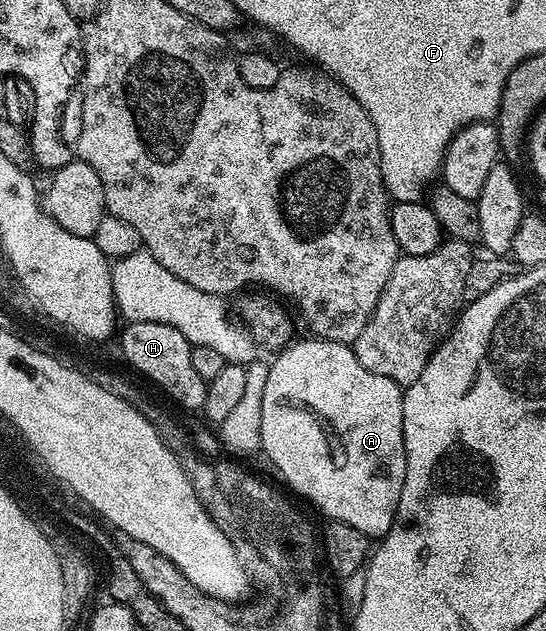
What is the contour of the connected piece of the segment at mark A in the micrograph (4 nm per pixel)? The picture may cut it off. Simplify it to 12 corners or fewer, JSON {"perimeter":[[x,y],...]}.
{"perimeter":[[354,347],[270,361],[261,452],[368,538],[393,526],[404,389]]}

